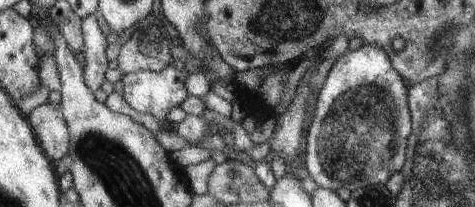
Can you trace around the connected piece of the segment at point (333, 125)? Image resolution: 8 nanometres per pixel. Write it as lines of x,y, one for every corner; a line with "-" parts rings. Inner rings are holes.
364,44
355,51
344,52
330,68
322,89
317,95
316,117
307,131
305,168
315,179
318,188
347,189
349,191
385,184
392,173
403,167
407,157
410,127
409,95
406,83
395,70
391,57
381,47

